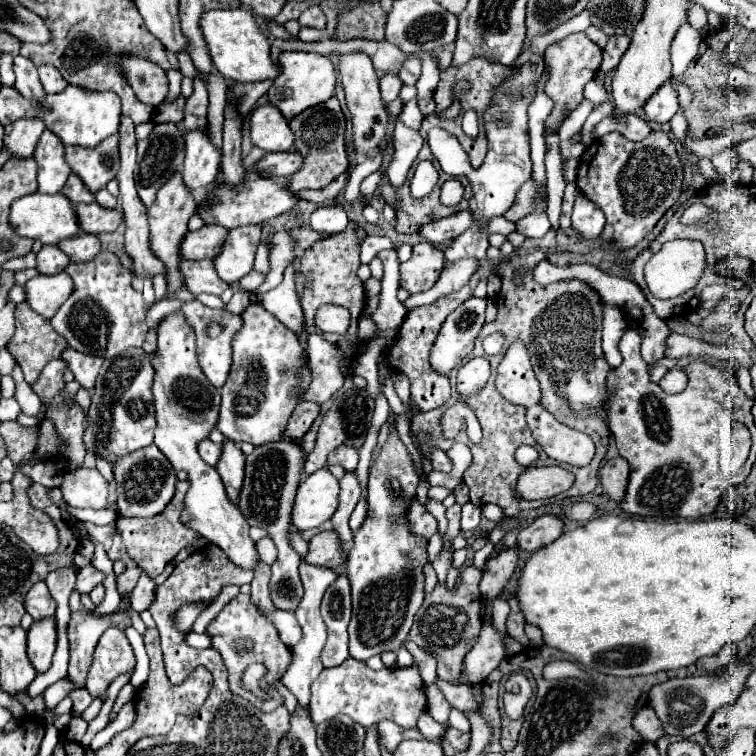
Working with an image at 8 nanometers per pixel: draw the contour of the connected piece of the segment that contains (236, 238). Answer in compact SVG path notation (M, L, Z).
M246 225L228 231L222 251L214 257L214 269L220 279L232 285L252 271L254 253L260 243L260 233L260 225Z

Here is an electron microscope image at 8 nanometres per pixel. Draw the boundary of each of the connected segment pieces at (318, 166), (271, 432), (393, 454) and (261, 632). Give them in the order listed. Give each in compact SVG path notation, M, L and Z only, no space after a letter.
M332 95L328 101L308 107L300 115L290 121L290 129L294 133L294 149L304 157L304 165L290 175L286 187L294 193L300 189L324 189L330 185L340 173L348 169L348 153L346 153L346 117L340 109L338 99Z
M250 303L240 317L242 327L232 337L232 369L222 387L216 429L232 441L250 441L258 447L282 439L282 431L298 405L300 389L296 369L304 363L304 349L298 337L260 303Z
M392 429L388 441L384 443L384 447L378 455L378 461L372 463L372 467L370 467L368 519L364 521L362 529L354 535L354 547L346 559L346 575L348 575L350 587L352 587L352 621L348 627L350 657L354 657L358 661L366 661L368 657L372 657L376 653L396 651L398 647L402 647L402 643L406 641L406 637L410 633L414 615L422 605L422 599L424 599L422 567L428 563L428 555L426 555L428 541L416 539L416 535L412 535L408 531L408 527L404 527L404 511L408 509L408 503L416 495L418 483L420 483L420 479L414 471L412 459L404 447L404 443L400 441L396 429Z
M238 593L218 615L216 619L206 627L206 635L210 637L212 641L212 647L222 655L224 659L224 665L228 667L228 685L230 685L230 691L236 693L236 695L244 695L244 699L248 699L252 705L256 705L260 711L268 713L276 707L282 705L282 697L280 695L272 695L272 689L266 689L270 699L266 701L260 701L256 699L252 693L244 691L240 687L240 677L244 673L244 669L250 665L250 663L262 663L268 673L266 677L260 681L260 683L266 683L266 681L276 681L282 677L282 673L286 671L288 667L288 659L292 659L292 653L290 649L278 639L278 631L272 627L272 623L250 603L250 597L244 595L244 593Z

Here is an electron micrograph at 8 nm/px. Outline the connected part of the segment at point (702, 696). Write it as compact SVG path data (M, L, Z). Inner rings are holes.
M746 657L744 661L740 661L736 665L736 673L714 673L714 675L702 675L702 677L668 679L666 683L652 687L650 705L656 711L658 719L662 721L666 735L690 737L690 735L702 731L708 725L710 717L720 707L724 707L726 703L730 703L732 699L736 699L742 693L744 683L750 673L752 673L752 667L750 667L750 659Z

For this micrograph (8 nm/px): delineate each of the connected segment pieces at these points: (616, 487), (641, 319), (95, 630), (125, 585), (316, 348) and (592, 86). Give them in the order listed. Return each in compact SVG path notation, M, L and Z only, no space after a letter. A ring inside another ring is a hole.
M622 457L610 459L606 461L606 465L600 469L600 481L604 491L616 501L622 503L624 495L626 495L626 485L628 485L628 475L630 475L630 467L628 461Z
M542 261L536 269L534 269L534 279L538 283L554 283L554 281L562 281L562 279L582 279L586 283L594 283L596 291L600 293L602 301L610 307L616 307L620 309L624 315L626 315L626 321L628 321L628 327L634 329L634 331L640 331L642 333L642 359L648 365L653 365L657 361L660 361L664 357L664 351L666 351L666 339L670 335L670 329L666 327L666 323L654 313L652 305L646 301L644 293L640 291L640 287L624 277L616 277L616 275L610 275L610 273L604 273L600 271L598 267L594 265L588 265L588 263L576 263L576 265L566 265L566 267L556 267L552 265L550 261Z
M86 611L72 613L68 623L68 639L70 639L70 669L68 675L72 677L72 683L84 687L84 679L88 673L88 667L92 663L94 647L98 645L98 639L108 627L126 629L130 627L128 613L112 613L102 619Z
M132 567L132 569L126 569L120 577L116 577L120 595L130 595L132 589L134 589L134 585L138 583L140 575L142 575L142 569L140 567Z
M308 335L308 367L312 381L304 393L304 399L312 401L328 401L344 383L344 375L340 373L340 357L342 353L352 353L358 347L348 345L328 345L320 335Z
M594 79L584 87L584 97L594 105L594 109L596 109L600 103L604 103L606 99L610 99L610 95L608 95L604 83L594 81Z

